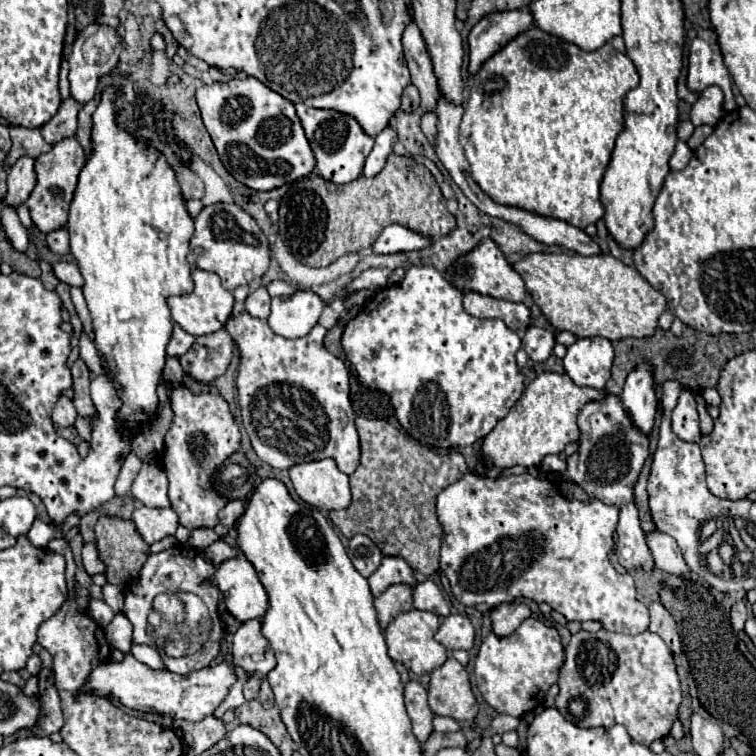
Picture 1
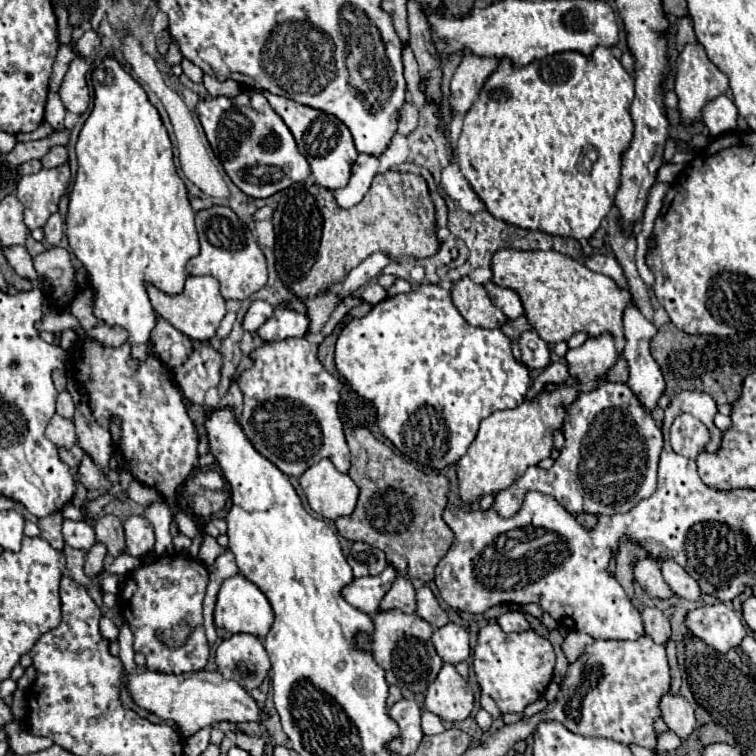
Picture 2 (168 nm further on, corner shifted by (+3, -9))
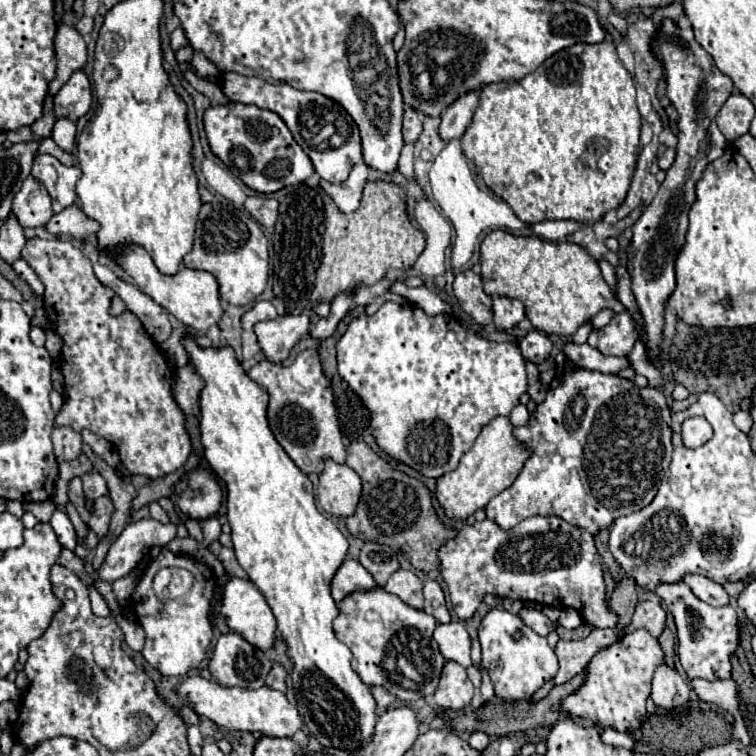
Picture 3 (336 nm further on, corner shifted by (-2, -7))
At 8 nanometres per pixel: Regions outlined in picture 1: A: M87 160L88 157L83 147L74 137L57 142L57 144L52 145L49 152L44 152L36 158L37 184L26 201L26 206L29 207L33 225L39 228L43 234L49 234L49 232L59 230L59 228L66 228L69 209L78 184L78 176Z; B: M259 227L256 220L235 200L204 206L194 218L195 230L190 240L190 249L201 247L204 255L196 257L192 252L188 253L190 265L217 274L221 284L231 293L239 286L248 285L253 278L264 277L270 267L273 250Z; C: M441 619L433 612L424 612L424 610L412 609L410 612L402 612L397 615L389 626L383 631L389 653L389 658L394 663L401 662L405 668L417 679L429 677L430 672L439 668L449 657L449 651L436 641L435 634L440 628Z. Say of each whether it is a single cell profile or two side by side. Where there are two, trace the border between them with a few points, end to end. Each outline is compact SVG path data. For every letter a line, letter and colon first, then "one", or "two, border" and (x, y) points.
A: one
B: one
C: one

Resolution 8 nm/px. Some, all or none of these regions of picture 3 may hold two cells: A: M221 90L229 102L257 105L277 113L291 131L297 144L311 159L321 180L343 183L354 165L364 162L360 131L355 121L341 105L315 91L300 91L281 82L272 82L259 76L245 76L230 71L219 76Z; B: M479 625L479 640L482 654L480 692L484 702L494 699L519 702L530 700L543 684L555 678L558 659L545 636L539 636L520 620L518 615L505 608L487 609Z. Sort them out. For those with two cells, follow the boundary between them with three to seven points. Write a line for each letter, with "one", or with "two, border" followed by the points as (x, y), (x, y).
A: one
B: two, border (481, 666), (488, 672), (488, 678), (494, 689), (495, 698)

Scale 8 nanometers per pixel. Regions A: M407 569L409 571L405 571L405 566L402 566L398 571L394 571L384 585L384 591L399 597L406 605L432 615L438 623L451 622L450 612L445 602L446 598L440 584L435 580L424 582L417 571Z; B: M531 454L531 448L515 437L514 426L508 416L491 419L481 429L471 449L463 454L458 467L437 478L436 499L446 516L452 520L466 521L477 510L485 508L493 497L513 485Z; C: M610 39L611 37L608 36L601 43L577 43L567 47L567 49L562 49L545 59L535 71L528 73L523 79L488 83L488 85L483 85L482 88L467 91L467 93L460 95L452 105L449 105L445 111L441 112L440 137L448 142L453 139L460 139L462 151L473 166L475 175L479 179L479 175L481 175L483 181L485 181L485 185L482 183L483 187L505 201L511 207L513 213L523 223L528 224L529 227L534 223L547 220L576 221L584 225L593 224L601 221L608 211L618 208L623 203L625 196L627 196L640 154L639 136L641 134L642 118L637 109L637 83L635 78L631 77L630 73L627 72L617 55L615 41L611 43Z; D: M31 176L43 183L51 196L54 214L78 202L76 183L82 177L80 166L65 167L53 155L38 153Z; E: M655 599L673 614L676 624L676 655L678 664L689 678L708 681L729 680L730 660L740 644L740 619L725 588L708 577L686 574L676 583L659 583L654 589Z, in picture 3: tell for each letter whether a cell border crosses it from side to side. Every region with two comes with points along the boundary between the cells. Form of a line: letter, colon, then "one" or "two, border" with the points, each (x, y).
A: two, border (424, 582), (421, 589), (423, 595), (422, 609)
B: one
C: two, border (480, 88), (471, 120), (460, 138)
D: one
E: two, border (681, 580), (700, 600), (708, 604), (720, 606), (731, 603)

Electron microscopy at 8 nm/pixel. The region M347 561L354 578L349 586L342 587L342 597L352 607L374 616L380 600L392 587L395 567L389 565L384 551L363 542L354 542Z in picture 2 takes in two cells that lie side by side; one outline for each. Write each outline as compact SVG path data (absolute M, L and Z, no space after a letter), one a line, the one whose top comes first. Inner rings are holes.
M354 542L347 561L355 577L380 575L389 567L384 551L363 542Z
M389 565L380 575L354 576L353 582L350 582L349 586L342 587L342 597L352 607L374 616L378 611L380 600L392 587L396 574L395 567Z

